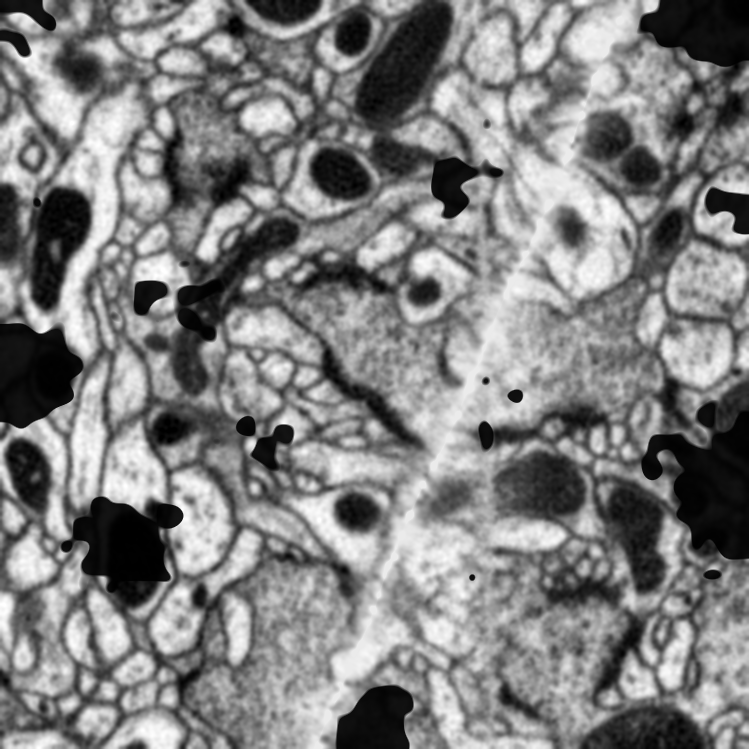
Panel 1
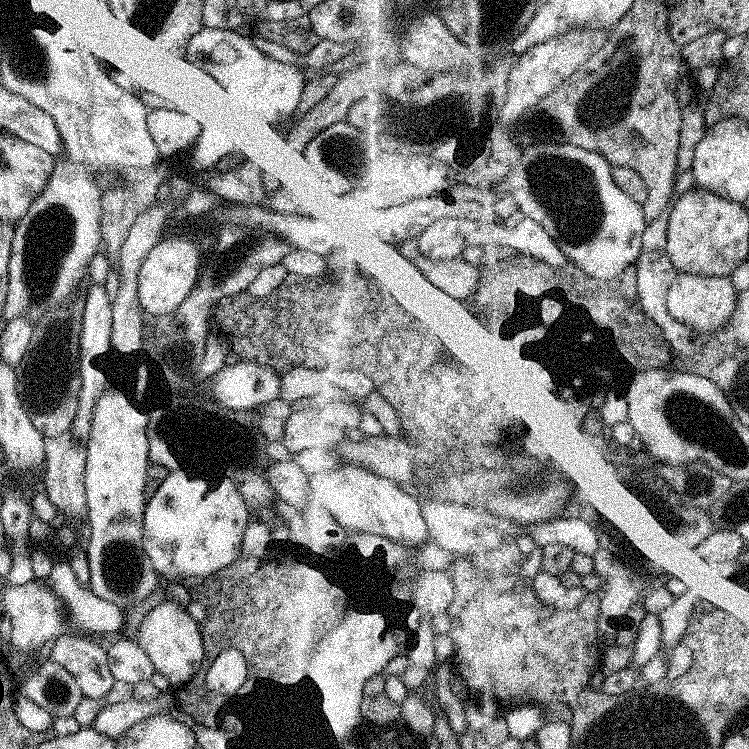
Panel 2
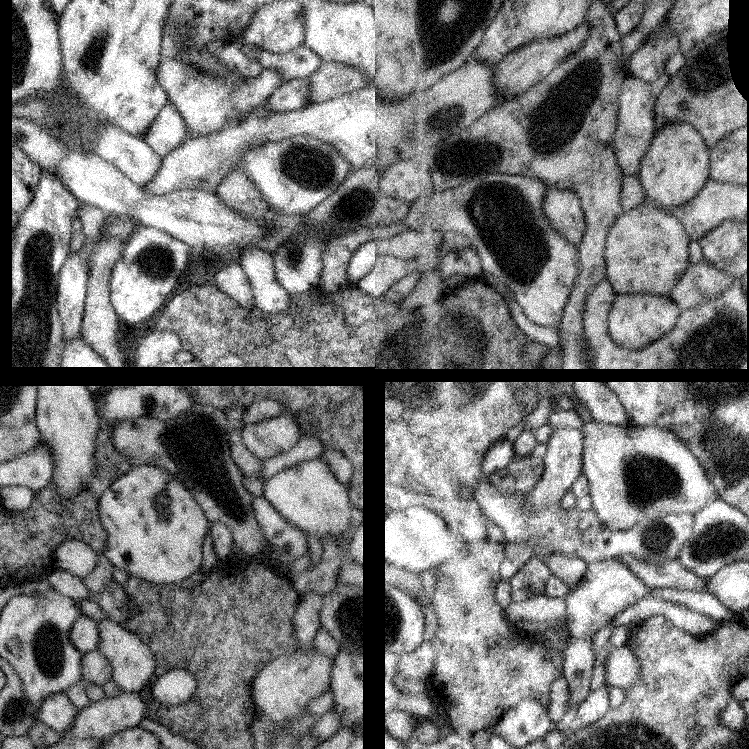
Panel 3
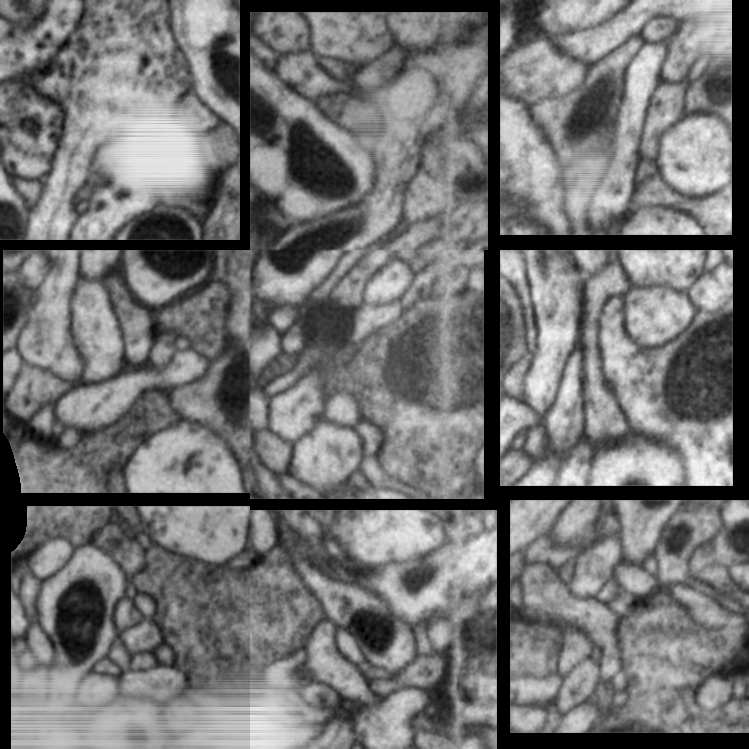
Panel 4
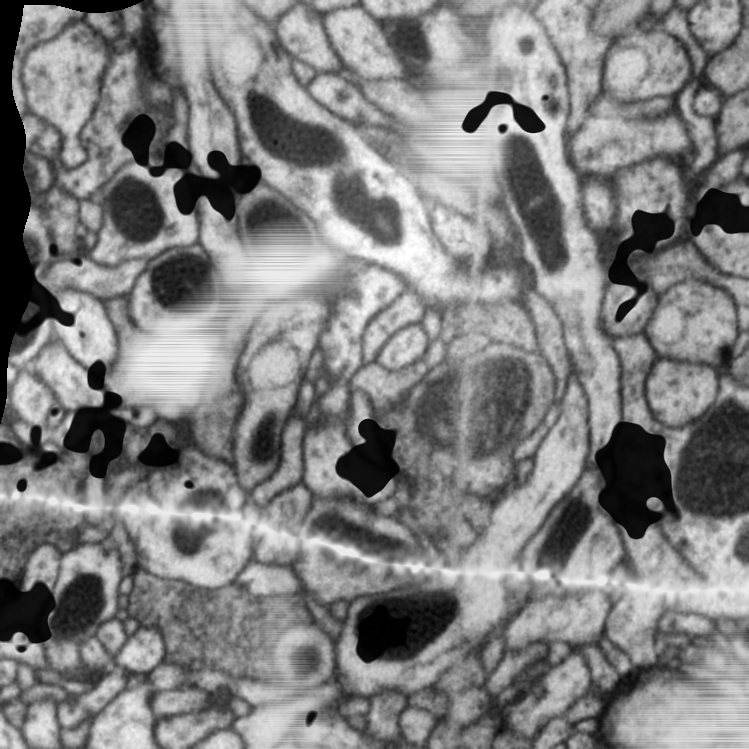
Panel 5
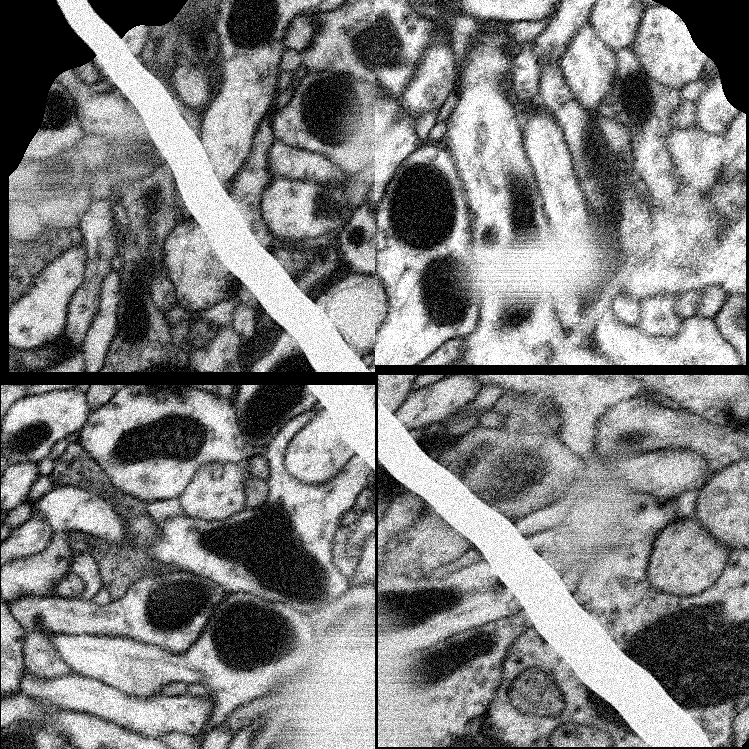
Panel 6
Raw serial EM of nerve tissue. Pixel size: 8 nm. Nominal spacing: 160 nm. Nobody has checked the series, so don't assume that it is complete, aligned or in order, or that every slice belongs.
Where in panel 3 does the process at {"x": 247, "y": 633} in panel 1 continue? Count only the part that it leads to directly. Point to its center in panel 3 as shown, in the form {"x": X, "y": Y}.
{"x": 177, "y": 687}

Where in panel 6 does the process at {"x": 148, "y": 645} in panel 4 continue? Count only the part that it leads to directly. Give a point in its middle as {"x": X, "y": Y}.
{"x": 66, "y": 507}

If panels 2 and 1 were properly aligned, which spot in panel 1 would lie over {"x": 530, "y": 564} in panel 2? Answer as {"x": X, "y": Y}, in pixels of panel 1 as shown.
{"x": 537, "y": 566}

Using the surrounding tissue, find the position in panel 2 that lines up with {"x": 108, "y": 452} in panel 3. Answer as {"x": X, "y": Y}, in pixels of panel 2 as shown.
{"x": 153, "y": 438}

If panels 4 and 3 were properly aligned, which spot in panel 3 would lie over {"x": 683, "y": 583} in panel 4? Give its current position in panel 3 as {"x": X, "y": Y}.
{"x": 671, "y": 591}

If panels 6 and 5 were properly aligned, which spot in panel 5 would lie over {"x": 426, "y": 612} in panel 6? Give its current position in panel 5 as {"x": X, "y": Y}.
{"x": 508, "y": 529}

